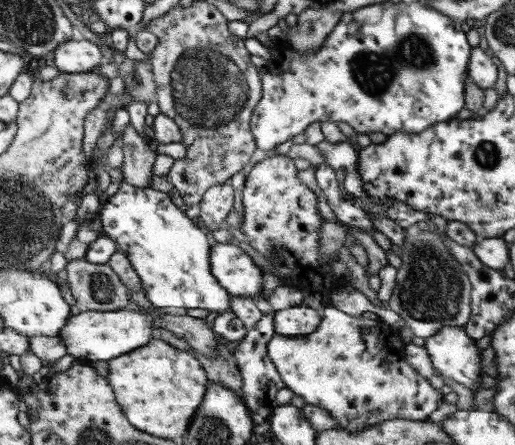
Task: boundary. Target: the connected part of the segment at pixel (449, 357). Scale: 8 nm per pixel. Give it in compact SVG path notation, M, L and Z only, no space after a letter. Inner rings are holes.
M440 327L432 336L424 339L423 347L429 356L434 370L442 376L452 378L456 382L471 389L478 382L480 374L480 349L476 349L475 341L466 336L463 327Z

